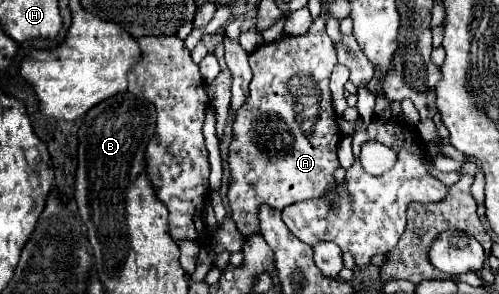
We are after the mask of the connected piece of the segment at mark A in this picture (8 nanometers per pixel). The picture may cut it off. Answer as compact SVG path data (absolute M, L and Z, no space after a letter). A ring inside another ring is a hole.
M322 16L312 22L306 34L284 36L258 46L250 54L254 78L248 100L234 114L232 142L228 146L230 220L244 238L260 234L258 210L262 204L282 210L294 202L320 198L336 186L334 170L340 166L336 150L342 132L328 88L336 64L336 48L326 34Z

